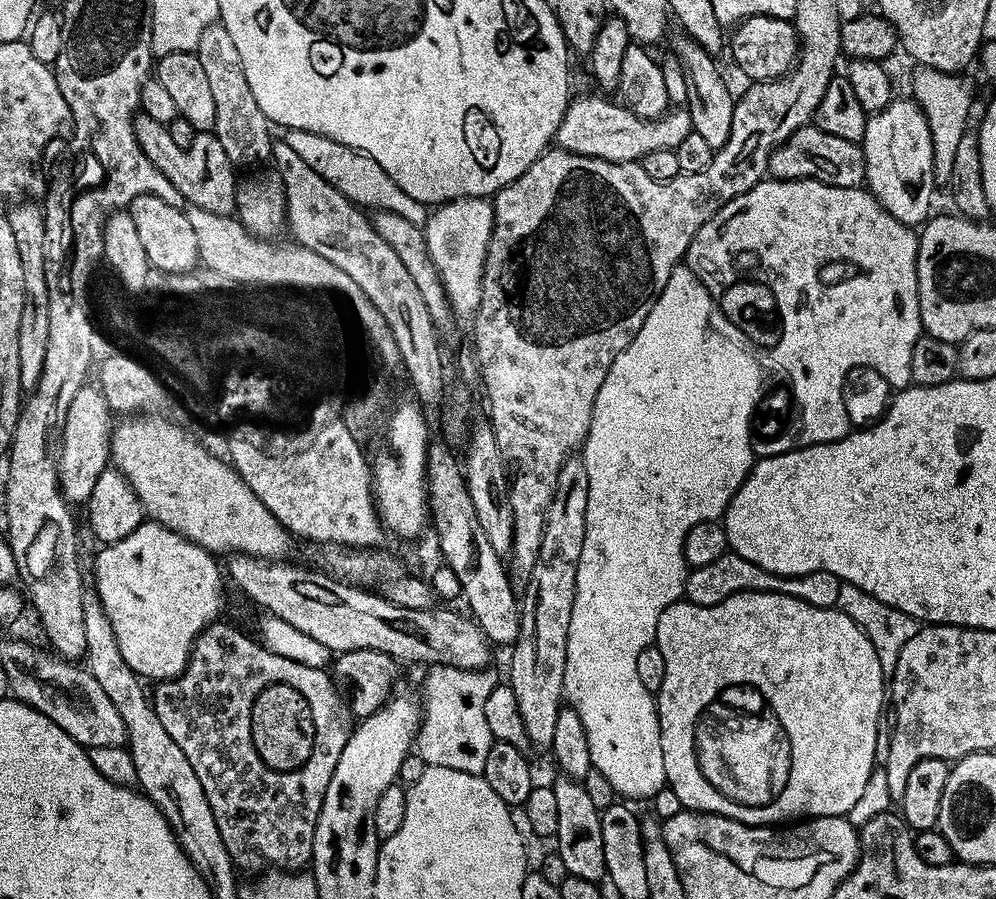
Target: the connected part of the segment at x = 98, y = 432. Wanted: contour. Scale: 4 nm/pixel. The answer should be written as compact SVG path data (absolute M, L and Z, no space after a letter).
M81 390L70 402L70 414L60 433L58 467L60 469L60 493L69 505L87 505L91 492L98 482L98 474L110 464L110 437L114 427L114 413L108 407L104 393L99 390Z

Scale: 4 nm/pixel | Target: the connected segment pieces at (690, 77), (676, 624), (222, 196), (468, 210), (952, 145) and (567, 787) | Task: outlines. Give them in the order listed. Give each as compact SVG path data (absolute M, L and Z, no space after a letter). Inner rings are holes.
M679 34L672 40L671 55L681 64L686 80L686 109L692 123L692 131L697 132L713 150L718 150L730 138L734 122L734 92L728 89L720 68L715 64L713 53L707 52L697 40L687 34Z
M739 592L734 594L730 598L726 598L722 602L718 602L714 606L698 606L697 604L688 603L687 599L681 598L676 601L676 603L666 606L666 610L662 610L662 614L658 618L658 626L656 627L656 639L654 641L654 647L662 654L662 662L666 662L666 678L662 678L662 686L659 692L655 693L656 697L656 713L660 719L660 737L662 738L662 766L666 766L666 784L672 792L676 795L677 805L683 806L688 810L696 810L702 812L710 812L718 816L725 816L731 820L744 820L745 818L750 818L751 823L757 826L780 826L785 822L796 822L801 818L811 818L813 816L827 816L829 818L833 816L847 816L850 806L854 806L854 802L858 802L858 797L861 796L862 790L866 790L866 782L870 782L870 774L872 773L874 765L877 763L876 760L876 739L880 736L880 711L886 708L886 681L884 675L882 674L882 666L880 665L880 659L878 654L874 650L874 646L870 642L870 638L866 638L866 634L859 626L854 623L846 613L841 612L839 608L819 608L818 606L810 606L810 602L802 602L798 598L793 596L787 596L781 592ZM734 682L754 682L758 684L760 688L744 688L742 694L730 694L728 698L728 688L724 690L724 694L720 698L710 698L698 712L696 716L696 708L690 708L688 706L688 690L694 690L694 688L722 688L724 684L734 684ZM692 726L728 726L728 732L736 732L738 736L736 738L742 738L738 742L722 742L726 748L720 748L720 752L724 752L726 760L730 760L726 764L726 768L730 770L730 778L736 786L736 792L724 792L720 788L714 788L710 784L704 784L698 770L696 770L696 764L694 764L694 758L692 758Z
M136 114L132 124L137 144L146 158L173 183L174 190L181 194L185 205L224 216L235 213L238 172L230 158L226 158L226 150L222 150L222 142L218 142L215 131L197 131L194 142L190 142L186 149L171 140L167 124L154 122L154 118L143 114Z
M467 196L439 205L423 225L430 258L438 270L440 280L457 317L471 317L480 305L480 291L484 281L484 263L488 243L492 237L493 205L482 196Z
M917 67L912 78L912 98L923 110L930 127L931 145L934 149L935 178L937 183L946 184L949 180L951 164L954 163L955 150L968 130L968 118L974 100L974 84L963 73L944 72Z
M561 775L560 780L552 780L551 788L558 805L558 830L554 837L554 851L566 865L569 876L603 881L606 876L606 850L602 850L601 809L596 808L596 800L584 789L585 785L569 776Z

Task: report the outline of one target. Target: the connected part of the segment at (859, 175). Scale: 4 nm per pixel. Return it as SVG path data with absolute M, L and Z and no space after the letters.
M809 122L794 130L788 140L769 154L766 172L774 180L817 180L830 186L858 188L864 184L866 158L860 144L846 142L846 138L838 138L838 134L826 134L826 130Z

